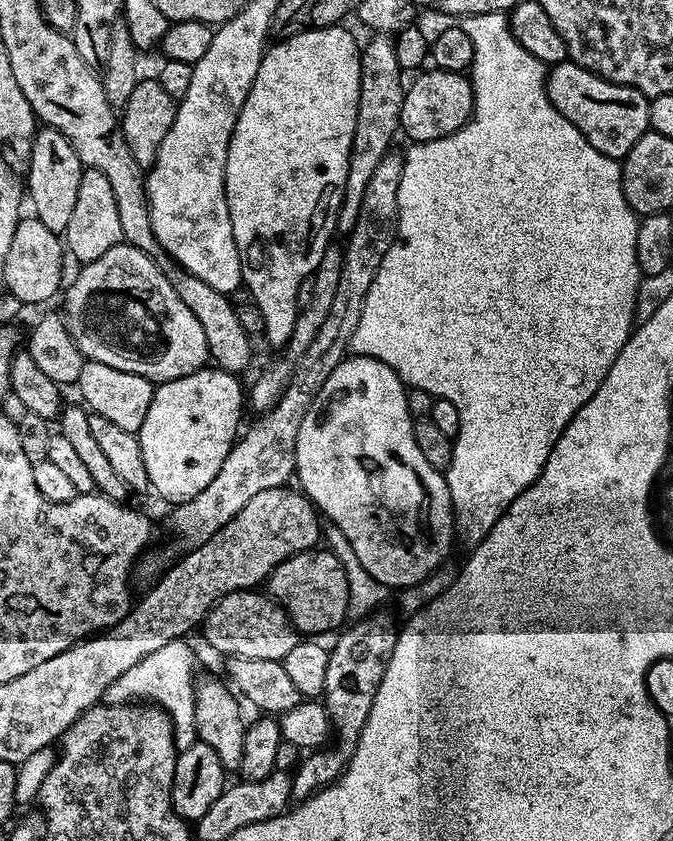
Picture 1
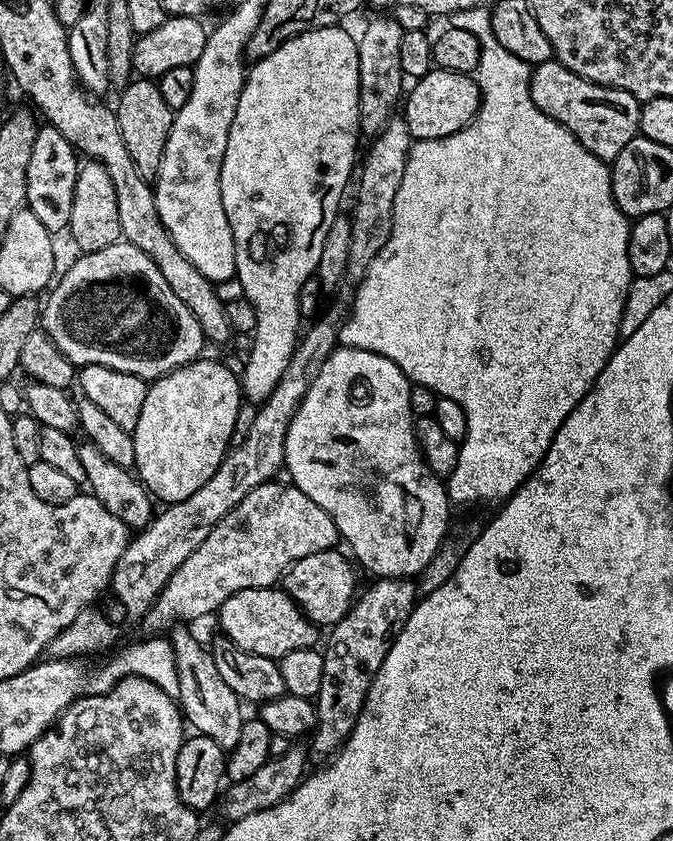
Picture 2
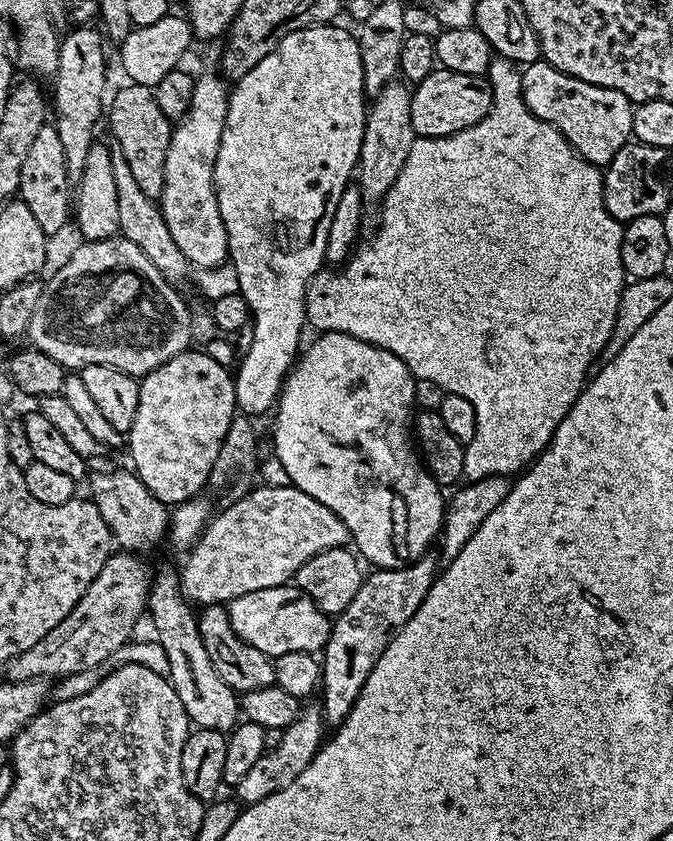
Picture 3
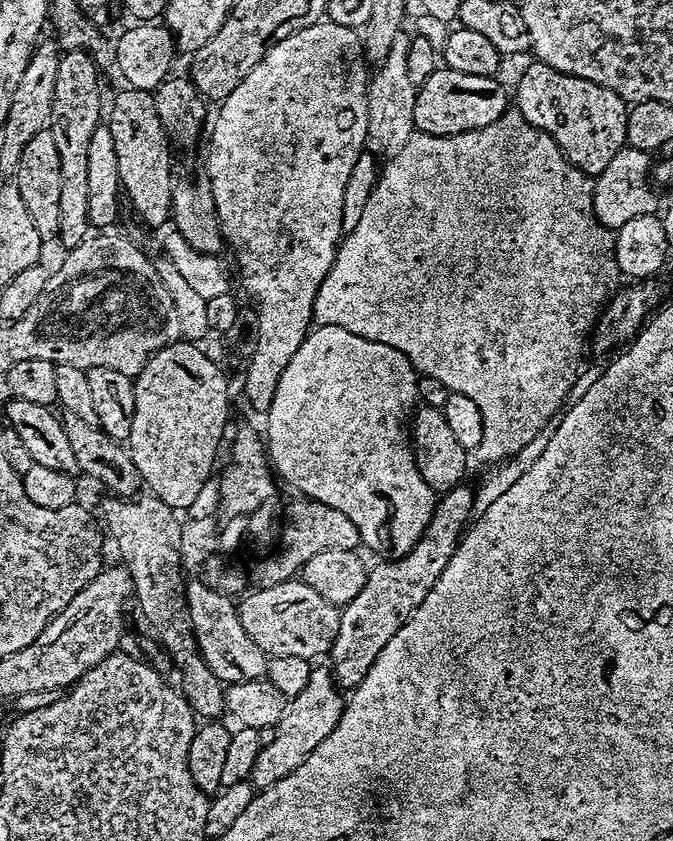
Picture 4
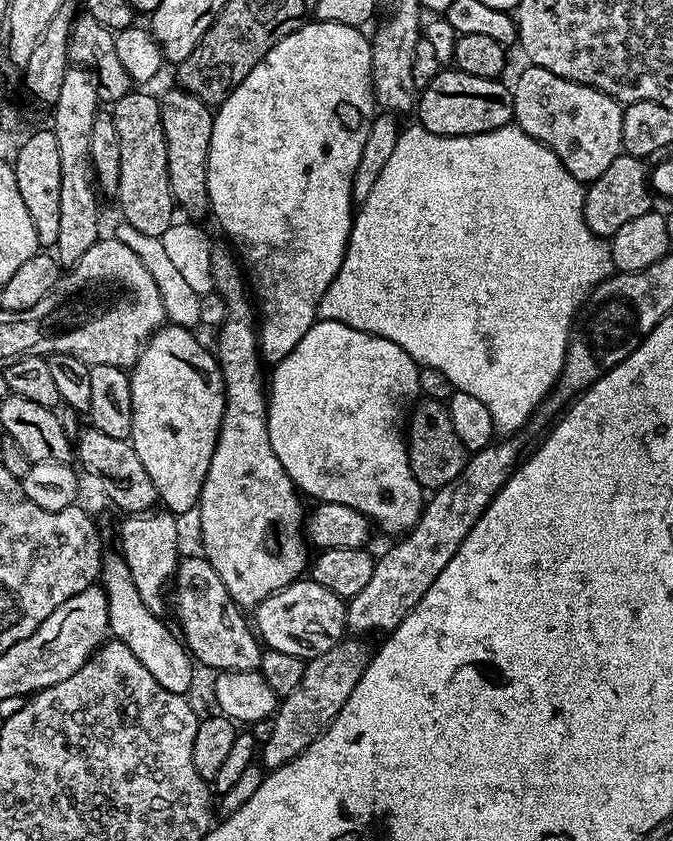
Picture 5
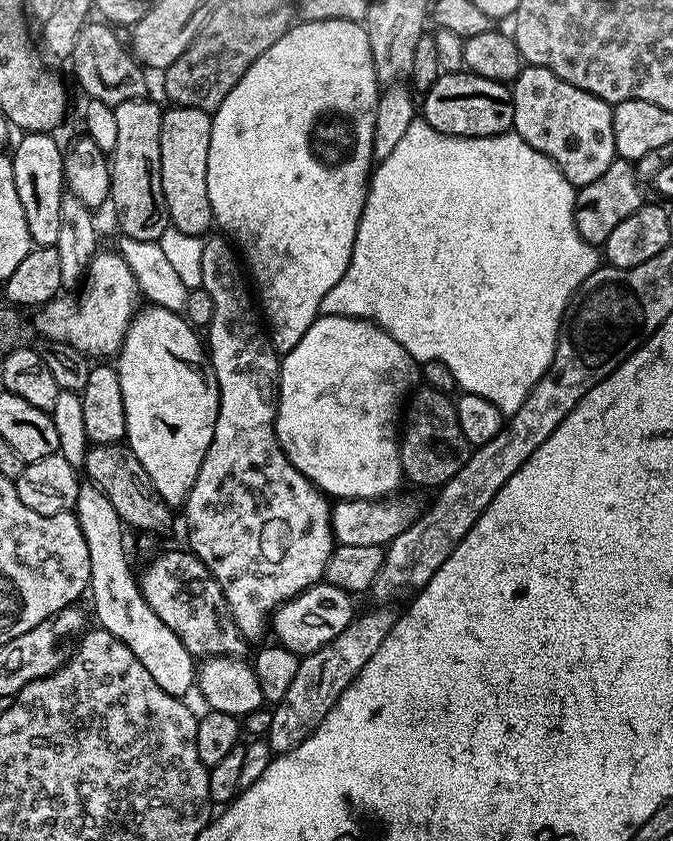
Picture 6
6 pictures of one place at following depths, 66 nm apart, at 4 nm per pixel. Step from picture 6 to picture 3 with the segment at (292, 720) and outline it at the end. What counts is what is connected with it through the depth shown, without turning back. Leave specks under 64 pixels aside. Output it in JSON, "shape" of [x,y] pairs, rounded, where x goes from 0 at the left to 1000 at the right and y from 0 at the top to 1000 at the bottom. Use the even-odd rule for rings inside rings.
{"shape":[[[453,836],[446,848],[437,854],[437,859],[431,859],[431,863],[421,866],[415,875],[416,881],[412,885],[409,881],[392,893],[389,901],[383,901],[383,906],[377,906],[377,912],[367,918],[366,925],[360,925],[360,930],[348,935],[349,950],[358,957],[367,958],[377,954],[389,954],[389,949],[401,949],[401,944],[413,944],[425,939],[425,935],[431,935],[431,930],[437,930],[437,925],[443,925],[443,920],[449,920],[449,916],[461,911],[461,906],[470,899],[470,893],[475,891],[484,875],[477,838]]]}

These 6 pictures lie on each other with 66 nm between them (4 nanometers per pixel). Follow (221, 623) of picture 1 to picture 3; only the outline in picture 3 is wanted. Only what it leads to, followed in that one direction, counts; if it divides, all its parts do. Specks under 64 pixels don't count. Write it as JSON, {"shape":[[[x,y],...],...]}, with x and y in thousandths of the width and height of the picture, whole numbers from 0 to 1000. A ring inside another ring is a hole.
{"shape":[[[438,697],[377,702],[371,706],[360,706],[342,715],[337,724],[342,744],[348,744],[348,754],[377,768],[377,773],[389,773],[389,778],[400,782],[431,778],[437,773],[480,776],[493,753],[493,737],[487,729]]]}

